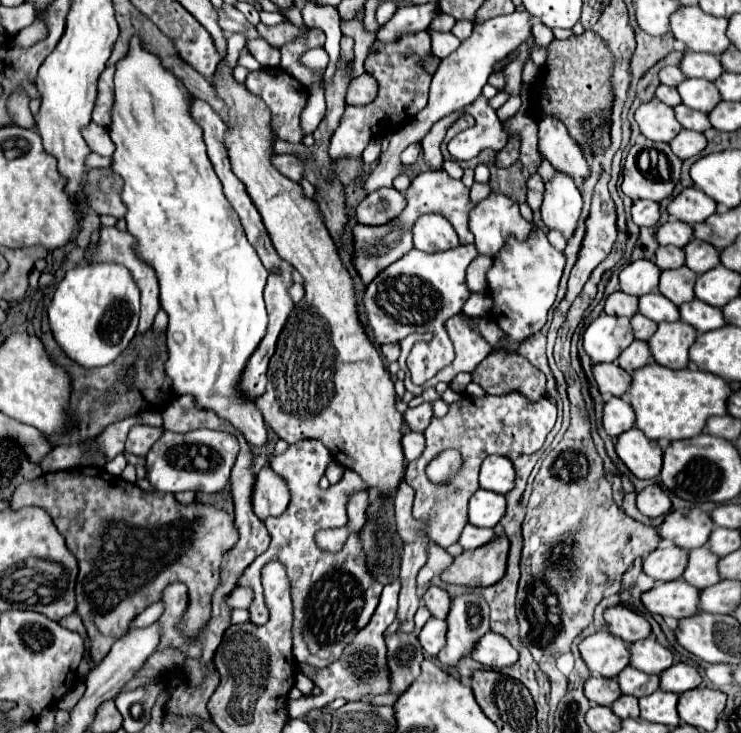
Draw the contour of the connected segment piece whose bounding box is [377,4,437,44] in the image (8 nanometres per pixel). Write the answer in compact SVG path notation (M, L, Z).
M437 4L399 6L395 16L379 30L377 42L389 44L389 42L395 42L399 36L427 30L427 26L435 14L437 14Z

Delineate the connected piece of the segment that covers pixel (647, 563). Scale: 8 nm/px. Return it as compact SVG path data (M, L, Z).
M679 546L657 548L643 558L643 572L657 582L669 582L683 574L687 566L687 552Z

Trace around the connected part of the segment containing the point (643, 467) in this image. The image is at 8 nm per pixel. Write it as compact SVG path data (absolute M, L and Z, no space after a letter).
M639 428L619 434L615 440L615 452L637 478L655 478L661 472L663 450L657 442L645 438Z

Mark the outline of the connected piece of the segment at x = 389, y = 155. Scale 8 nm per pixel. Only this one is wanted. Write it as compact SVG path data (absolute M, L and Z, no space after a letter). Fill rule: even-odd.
M513 12L509 16L491 18L491 20L475 26L473 34L467 40L463 40L461 46L455 52L451 52L447 58L441 60L437 72L433 74L431 92L429 92L429 104L413 120L409 120L401 128L397 128L397 132L389 132L389 136L387 136L389 138L389 150L379 158L379 164L369 174L369 178L365 182L365 192L367 194L371 194L373 190L391 186L393 178L405 172L405 168L399 164L399 154L411 142L423 140L437 120L441 120L443 116L449 116L455 110L465 108L467 104L471 104L481 94L483 86L487 84L487 78L493 72L493 64L499 62L501 58L505 58L507 54L511 54L523 40L531 38L529 18L531 18L529 12Z

